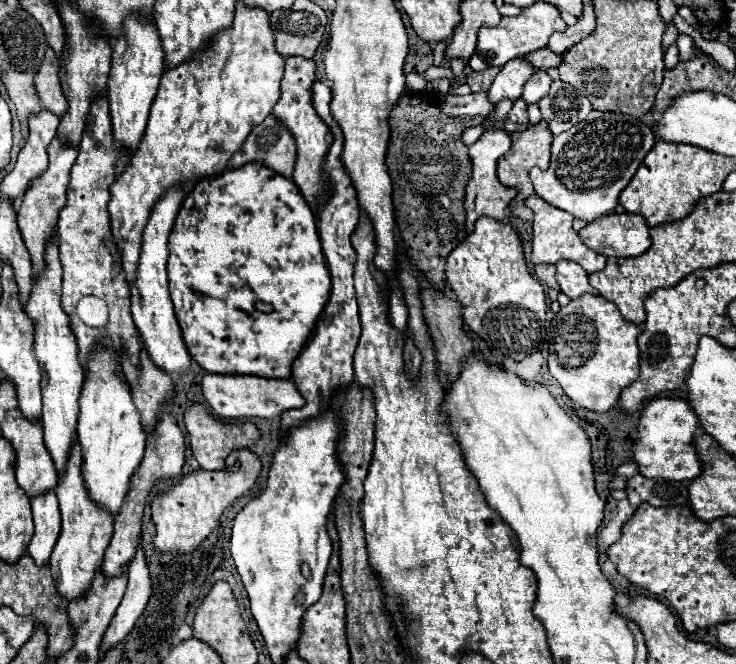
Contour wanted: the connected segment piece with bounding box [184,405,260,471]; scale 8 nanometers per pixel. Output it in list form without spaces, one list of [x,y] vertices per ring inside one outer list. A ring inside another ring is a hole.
[[[202,405],[190,407],[186,411],[186,415],[184,415],[184,421],[186,421],[186,429],[190,433],[192,453],[194,453],[196,461],[200,463],[200,469],[204,469],[204,471],[226,469],[226,457],[232,451],[244,449],[244,447],[252,447],[258,441],[258,437],[260,437],[260,431],[252,423],[228,423],[228,421],[216,419]]]

